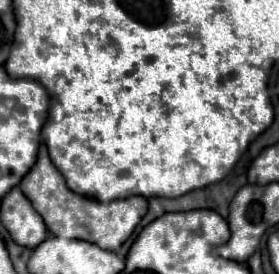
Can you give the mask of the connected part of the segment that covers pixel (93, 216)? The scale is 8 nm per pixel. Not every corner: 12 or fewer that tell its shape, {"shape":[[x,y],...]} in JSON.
{"shape":[[41,145],[23,195],[47,229],[119,249],[147,213],[141,195],[73,193]]}

